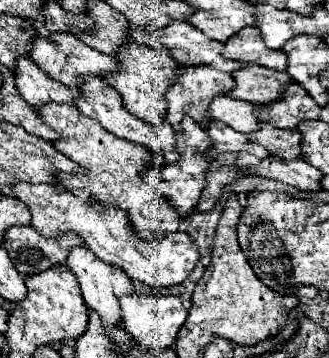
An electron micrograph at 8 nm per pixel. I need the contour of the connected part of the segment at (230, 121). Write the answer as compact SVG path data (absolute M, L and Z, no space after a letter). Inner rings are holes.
M215 96L209 104L209 118L225 122L229 128L237 132L253 132L259 124L259 120L253 118L253 106L255 104L251 102Z

